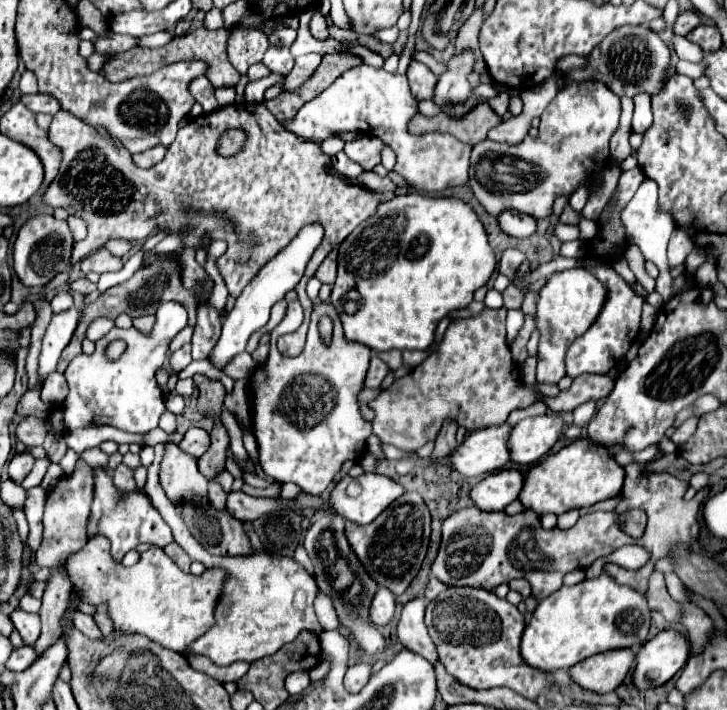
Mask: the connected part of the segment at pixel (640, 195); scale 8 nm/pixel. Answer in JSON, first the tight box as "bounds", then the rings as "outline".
{"bounds":[621,179,675,301],"outline":[[[645,179],[641,183],[641,187],[635,193],[635,197],[621,211],[621,219],[623,219],[625,231],[627,231],[627,241],[635,243],[641,249],[643,257],[657,265],[659,277],[655,279],[655,291],[663,297],[663,301],[667,301],[669,297],[673,297],[673,289],[671,289],[673,279],[671,279],[669,267],[667,267],[667,241],[669,241],[669,235],[675,229],[675,221],[671,219],[671,215],[659,213],[659,207],[657,207],[657,183],[655,181]]]}

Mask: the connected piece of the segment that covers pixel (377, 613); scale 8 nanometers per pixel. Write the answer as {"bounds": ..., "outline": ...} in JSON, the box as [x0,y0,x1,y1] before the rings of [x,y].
{"bounds":[369,587,395,625],"outline":[[[379,587],[379,591],[375,593],[371,601],[371,609],[369,609],[371,621],[377,625],[387,625],[393,613],[395,613],[395,595],[391,595],[387,587]]]}

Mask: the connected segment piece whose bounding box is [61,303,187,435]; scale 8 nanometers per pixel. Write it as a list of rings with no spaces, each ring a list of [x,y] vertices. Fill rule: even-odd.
[[[163,303],[157,311],[157,323],[149,337],[133,329],[111,329],[101,341],[93,355],[77,355],[67,371],[65,379],[69,393],[61,403],[65,429],[79,429],[91,425],[109,425],[133,435],[147,435],[157,427],[161,413],[165,411],[163,391],[157,385],[155,371],[165,363],[165,353],[169,351],[171,339],[187,325],[187,311],[179,303]],[[113,339],[123,339],[127,349],[119,359],[109,359],[105,355],[107,345]]]

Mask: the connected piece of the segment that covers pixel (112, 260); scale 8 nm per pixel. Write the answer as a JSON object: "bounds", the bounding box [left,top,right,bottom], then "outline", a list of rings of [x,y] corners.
{"bounds":[81,247,123,273],"outline":[[[105,247],[91,253],[89,257],[85,257],[81,261],[81,269],[83,273],[89,273],[89,271],[95,271],[95,273],[107,273],[107,271],[119,271],[123,267],[123,259],[121,257],[115,257],[111,255]]]}

